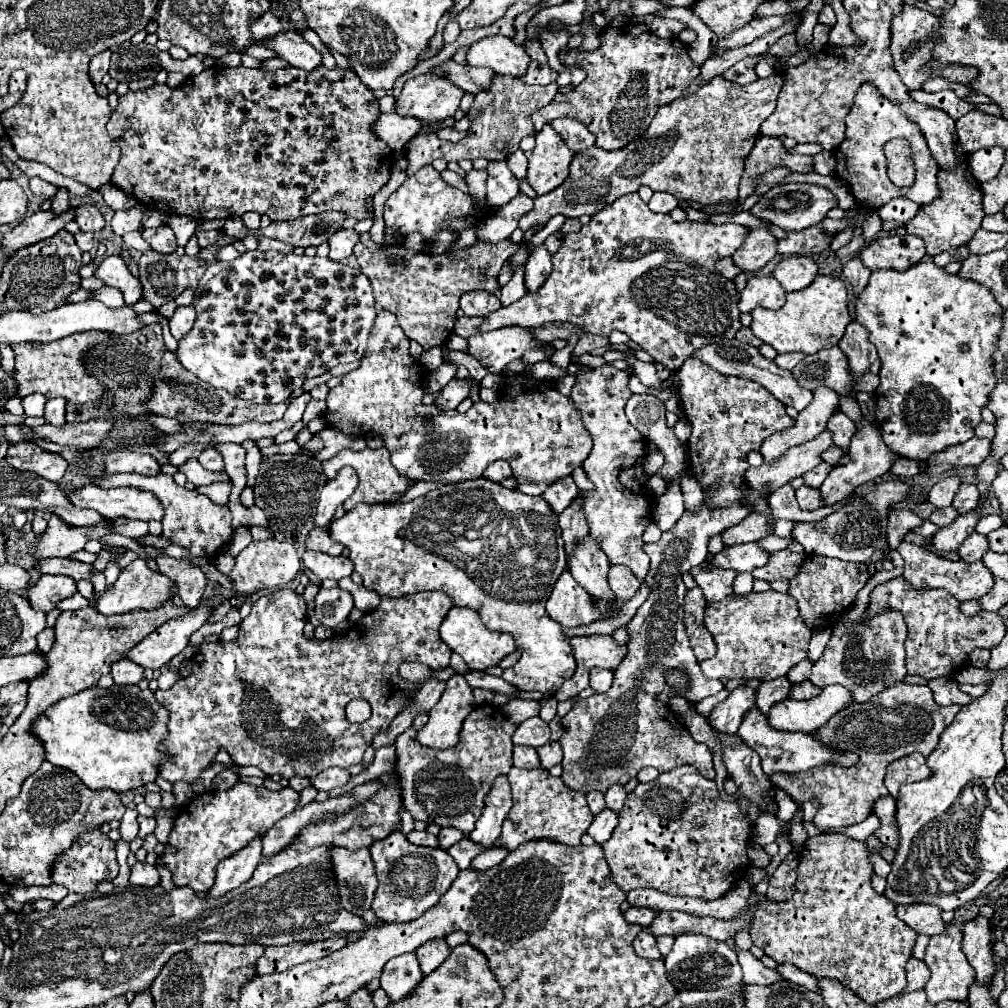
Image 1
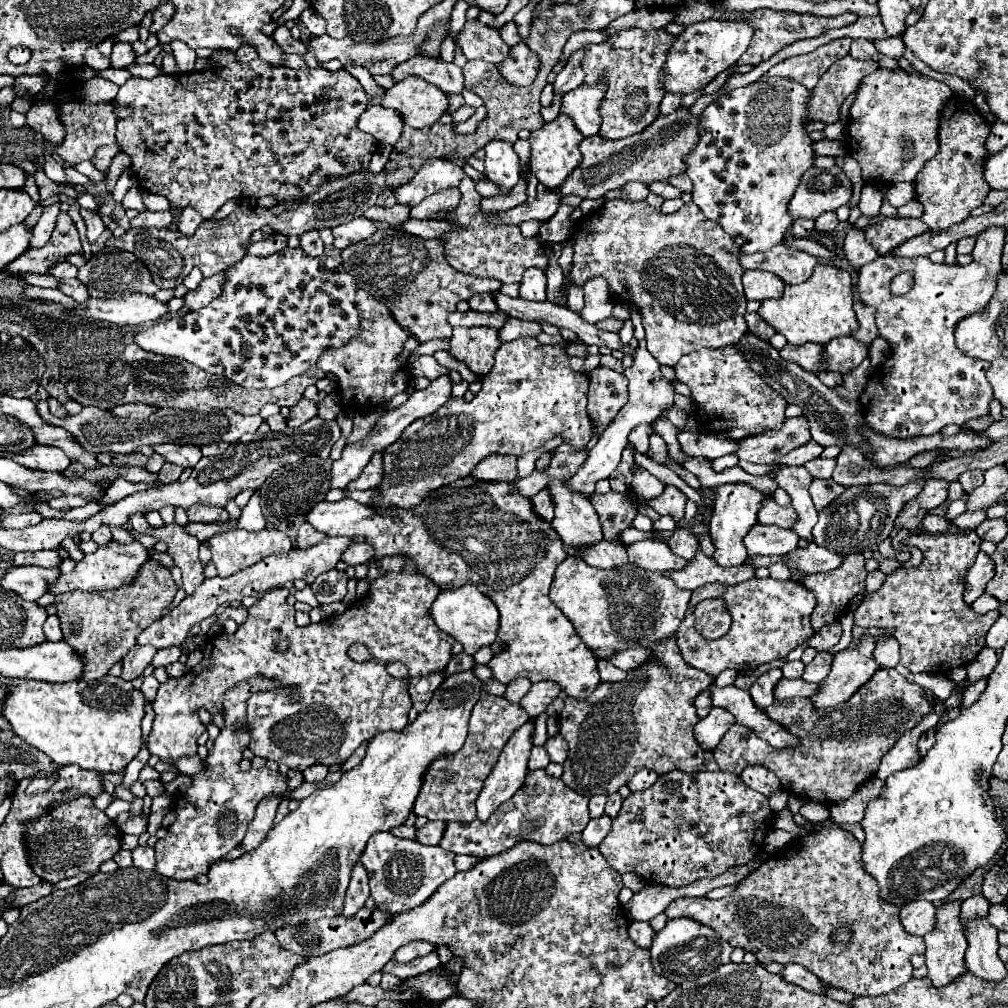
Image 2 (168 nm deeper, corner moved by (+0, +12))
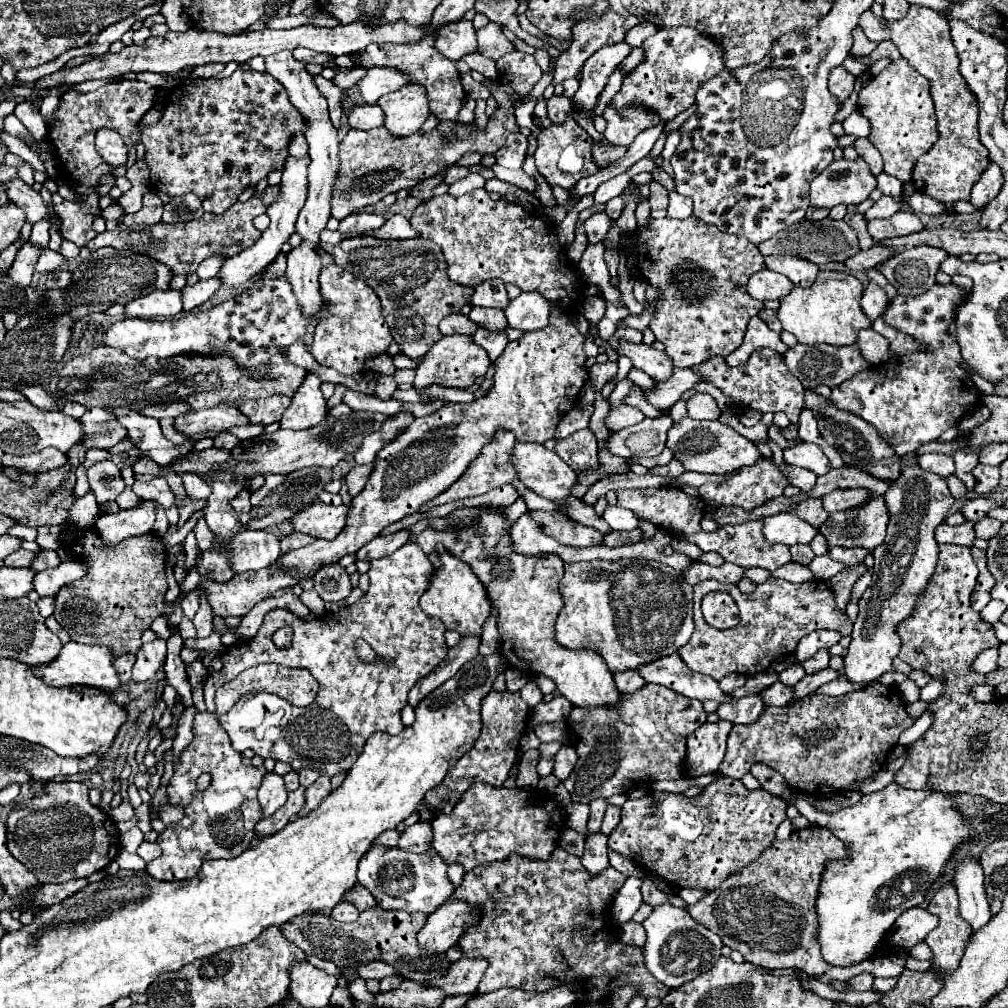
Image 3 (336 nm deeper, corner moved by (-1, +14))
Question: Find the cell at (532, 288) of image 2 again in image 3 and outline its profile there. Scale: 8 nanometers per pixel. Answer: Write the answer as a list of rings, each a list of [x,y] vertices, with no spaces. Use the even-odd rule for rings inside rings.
[[[522,292],[504,310],[508,328],[518,330],[540,330],[548,322],[550,302],[546,302],[538,292]]]

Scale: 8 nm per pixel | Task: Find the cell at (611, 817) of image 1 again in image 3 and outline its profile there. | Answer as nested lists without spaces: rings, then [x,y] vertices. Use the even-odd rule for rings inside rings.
[[[600,832],[590,834],[586,838],[586,850],[584,850],[584,856],[582,856],[582,866],[586,868],[586,872],[590,876],[598,876],[606,868],[610,868],[606,842],[608,842],[608,838],[604,834],[600,834]]]

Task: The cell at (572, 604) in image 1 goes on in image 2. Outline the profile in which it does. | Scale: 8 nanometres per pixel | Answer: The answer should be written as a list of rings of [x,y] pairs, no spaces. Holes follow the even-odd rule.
[[[567,556],[555,570],[555,578],[549,590],[551,602],[571,620],[579,638],[595,650],[597,658],[607,658],[609,654],[625,648],[649,648],[653,642],[671,636],[681,620],[685,618],[687,604],[691,600],[689,590],[681,590],[673,584],[673,580],[665,578],[661,572],[643,572],[633,564],[625,564],[621,568],[601,570],[585,564],[579,556]]]

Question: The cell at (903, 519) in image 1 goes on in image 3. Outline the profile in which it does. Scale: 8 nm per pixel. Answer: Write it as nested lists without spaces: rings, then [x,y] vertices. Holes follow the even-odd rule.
[[[964,522],[960,526],[938,526],[936,530],[936,540],[938,544],[956,544],[956,546],[972,546],[976,537],[974,524]]]

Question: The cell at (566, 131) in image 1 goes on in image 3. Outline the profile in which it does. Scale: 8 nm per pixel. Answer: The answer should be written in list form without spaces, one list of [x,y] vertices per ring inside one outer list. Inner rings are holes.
[[[618,42],[618,44],[602,46],[602,50],[598,50],[588,58],[588,62],[582,66],[580,90],[574,96],[578,112],[592,114],[596,98],[604,90],[608,76],[620,66],[620,62],[630,52],[632,52],[632,46],[628,46],[626,42]]]

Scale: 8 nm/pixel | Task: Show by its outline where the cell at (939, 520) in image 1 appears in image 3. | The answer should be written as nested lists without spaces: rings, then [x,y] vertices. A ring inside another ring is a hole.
[[[950,476],[950,478],[948,478],[948,488],[950,488],[950,492],[952,492],[952,496],[954,496],[954,498],[964,498],[964,496],[968,494],[968,490],[966,490],[964,482],[962,482],[962,480],[958,480],[956,476]]]

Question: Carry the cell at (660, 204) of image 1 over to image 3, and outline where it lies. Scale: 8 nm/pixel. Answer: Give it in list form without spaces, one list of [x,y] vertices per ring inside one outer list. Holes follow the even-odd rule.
[[[650,180],[650,198],[648,198],[648,202],[650,202],[652,210],[668,208],[668,194],[670,194],[670,192],[668,192],[662,184]]]

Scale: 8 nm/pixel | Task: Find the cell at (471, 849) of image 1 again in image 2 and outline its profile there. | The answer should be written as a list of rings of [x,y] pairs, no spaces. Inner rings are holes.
[[[529,770],[523,788],[515,792],[509,802],[501,804],[487,822],[473,820],[469,824],[447,824],[439,846],[455,854],[473,854],[487,858],[509,850],[521,840],[533,840],[541,844],[567,840],[571,834],[583,832],[583,828],[591,820],[587,800],[587,796],[581,796],[579,792],[565,786],[561,778],[549,776],[545,770]]]

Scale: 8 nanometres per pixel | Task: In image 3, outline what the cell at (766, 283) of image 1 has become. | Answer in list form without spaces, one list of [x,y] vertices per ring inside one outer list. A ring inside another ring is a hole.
[[[772,270],[756,272],[754,276],[750,276],[750,282],[748,282],[748,294],[756,300],[780,300],[792,288],[794,284],[786,276],[776,274]]]

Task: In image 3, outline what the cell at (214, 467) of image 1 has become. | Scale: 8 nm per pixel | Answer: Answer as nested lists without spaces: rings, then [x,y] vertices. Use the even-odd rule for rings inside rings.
[[[228,432],[220,434],[220,436],[214,440],[214,446],[216,446],[216,448],[226,448],[226,450],[234,450],[238,444],[240,444],[240,440],[238,440],[236,436],[228,434]]]

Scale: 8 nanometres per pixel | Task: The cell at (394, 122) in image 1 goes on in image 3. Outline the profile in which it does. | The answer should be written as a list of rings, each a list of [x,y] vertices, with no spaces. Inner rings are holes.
[[[360,104],[354,106],[348,114],[348,124],[350,128],[356,130],[372,130],[382,126],[382,110],[378,110],[378,106],[374,104]]]

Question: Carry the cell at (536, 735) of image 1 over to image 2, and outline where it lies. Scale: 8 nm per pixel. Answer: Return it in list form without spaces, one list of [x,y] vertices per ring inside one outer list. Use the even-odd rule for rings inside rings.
[[[527,720],[521,728],[517,728],[513,732],[513,736],[509,738],[509,742],[503,746],[497,764],[493,766],[491,774],[485,780],[485,786],[477,798],[477,820],[487,820],[499,804],[507,802],[525,782],[525,774],[527,774],[527,760],[529,760],[529,752],[533,748],[533,730],[535,730],[535,722]]]

